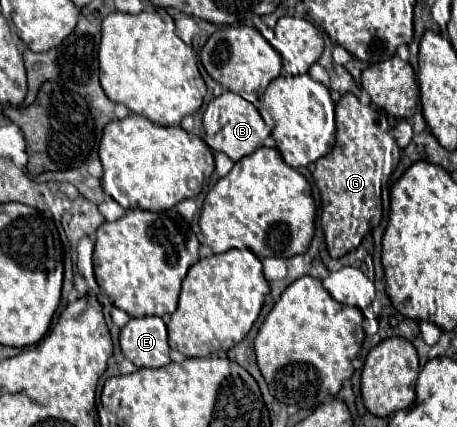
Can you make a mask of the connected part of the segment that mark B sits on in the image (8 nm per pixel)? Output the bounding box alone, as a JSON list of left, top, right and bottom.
[202,92,271,162]

